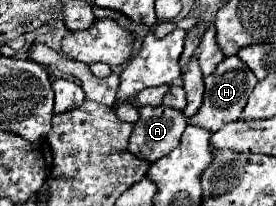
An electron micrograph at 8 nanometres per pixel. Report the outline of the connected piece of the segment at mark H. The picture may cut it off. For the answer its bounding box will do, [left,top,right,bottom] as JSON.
[187,56,257,132]

